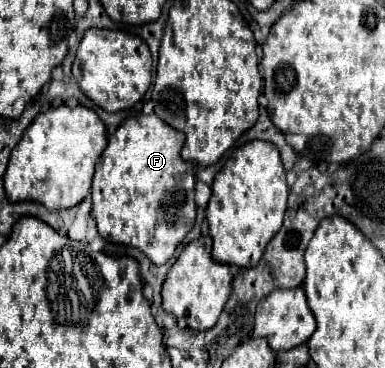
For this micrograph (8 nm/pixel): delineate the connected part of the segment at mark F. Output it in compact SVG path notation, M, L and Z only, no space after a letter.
M155 113L137 115L125 119L117 131L109 137L105 151L99 157L93 175L93 217L97 221L99 235L113 243L123 243L141 249L155 265L163 265L171 259L177 245L185 239L195 223L195 171L193 163L181 159L179 151L183 147L185 137L163 123Z

